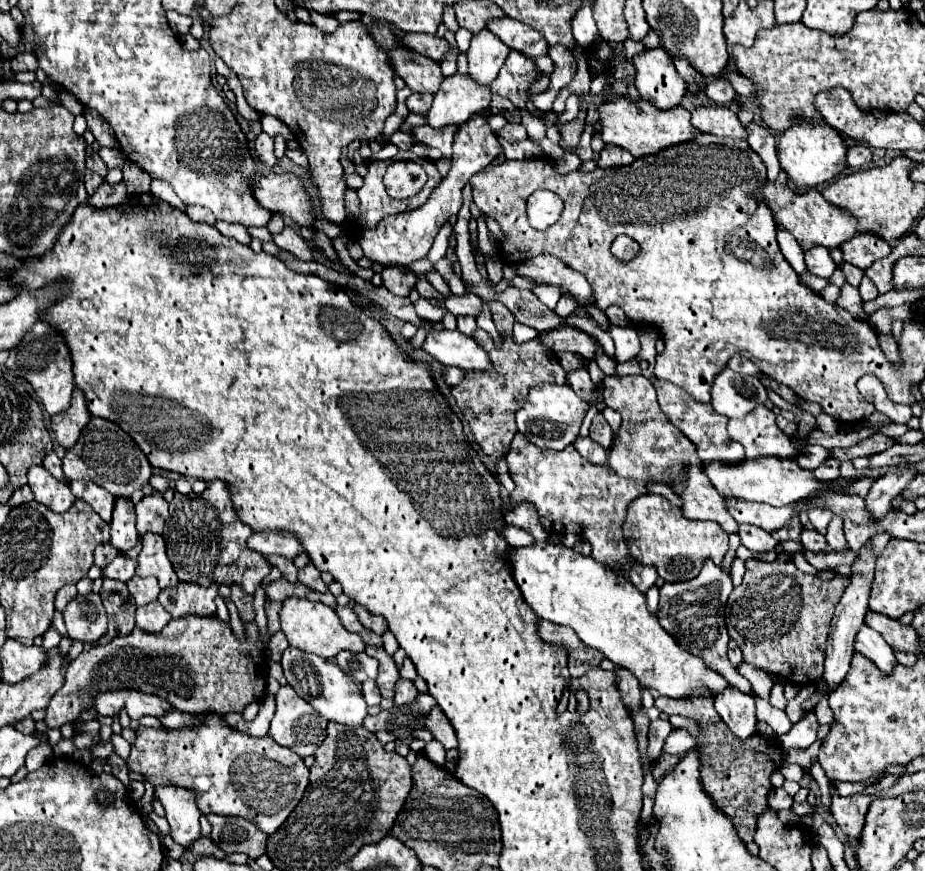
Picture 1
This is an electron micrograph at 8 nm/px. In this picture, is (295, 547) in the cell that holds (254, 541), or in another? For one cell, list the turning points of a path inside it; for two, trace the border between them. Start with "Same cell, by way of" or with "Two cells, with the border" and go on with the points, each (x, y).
Same cell, by way of (275, 547)

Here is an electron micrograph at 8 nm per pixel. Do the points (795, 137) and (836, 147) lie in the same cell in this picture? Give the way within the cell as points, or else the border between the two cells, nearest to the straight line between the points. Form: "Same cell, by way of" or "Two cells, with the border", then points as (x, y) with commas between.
Same cell, by way of (801, 134), (826, 155)

